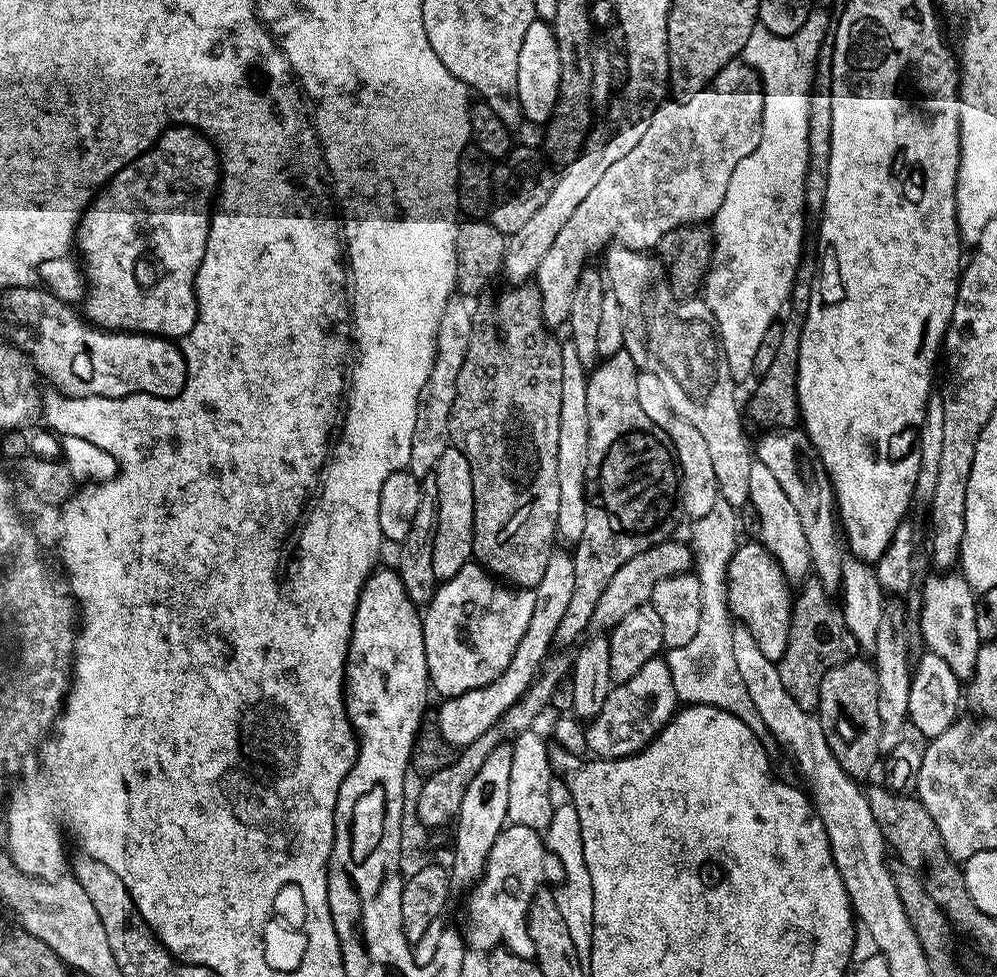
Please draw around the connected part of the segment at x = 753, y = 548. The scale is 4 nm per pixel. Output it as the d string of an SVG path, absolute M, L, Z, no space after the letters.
M744 543L737 546L730 558L728 611L743 627L750 630L750 634L754 634L754 642L758 642L758 650L762 650L766 658L779 662L786 650L792 625L794 592L788 589L790 581L780 569L780 563L772 558L763 544Z

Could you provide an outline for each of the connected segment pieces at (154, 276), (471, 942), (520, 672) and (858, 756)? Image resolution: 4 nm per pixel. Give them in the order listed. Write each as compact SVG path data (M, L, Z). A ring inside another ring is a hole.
M177 126L167 128L161 136L157 136L155 144L143 152L137 160L132 160L118 174L99 189L96 197L92 199L84 215L79 217L74 233L74 248L80 251L79 259L82 261L84 279L88 285L86 295L82 301L82 312L87 323L96 325L97 328L119 330L122 332L141 332L147 336L163 336L165 338L183 338L194 326L196 321L196 275L202 262L202 254L206 254L210 222L214 211L214 193L220 182L220 158L218 149L211 140L195 128Z
M509 823L498 834L488 855L488 865L484 867L483 877L475 888L484 892L484 888L492 888L492 880L500 880L500 892L504 892L504 900L508 900L508 904L504 904L504 920L508 920L508 924L516 924L516 928L508 928L508 924L504 924L504 932L462 932L471 951L473 948L476 952L487 954L493 948L501 947L496 936L504 936L503 947L527 960L535 957L534 942L528 933L528 907L534 894L542 888L540 879L544 876L544 856L546 857L546 844L539 831Z
M553 551L550 562L546 562L546 571L542 574L542 582L534 589L534 614L530 614L530 626L526 626L526 634L522 642L518 642L518 650L510 662L508 669L497 680L484 688L466 690L457 696L447 697L440 708L435 722L442 730L442 736L457 750L463 750L474 738L482 738L486 730L497 727L504 715L522 699L525 692L532 687L544 660L553 649L558 630L558 622L562 622L562 614L566 614L566 605L570 603L570 594L574 594L574 562L569 553Z
M853 658L826 670L820 683L818 719L834 758L848 776L863 778L872 772L876 759L882 756L880 739L882 722L878 719L878 674L871 659Z

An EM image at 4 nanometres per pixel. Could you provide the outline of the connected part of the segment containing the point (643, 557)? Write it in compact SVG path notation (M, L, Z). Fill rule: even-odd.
M669 538L661 544L650 546L642 554L634 554L634 558L630 558L630 562L626 562L626 566L622 566L618 574L614 574L614 578L610 578L606 590L602 590L602 598L598 598L598 606L594 606L592 624L600 627L597 628L600 630L612 629L615 624L622 622L622 618L626 618L626 614L630 614L630 610L638 610L638 606L651 601L654 586L662 578L687 572L693 564L694 553L691 547L687 543L679 544L676 538Z

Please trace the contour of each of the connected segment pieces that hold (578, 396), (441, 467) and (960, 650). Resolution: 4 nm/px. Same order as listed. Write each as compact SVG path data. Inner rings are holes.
M571 342L561 343L562 350L562 414L558 414L558 526L556 535L569 546L575 545L586 530L586 498L584 497L584 475L588 465L588 443L590 442L590 418L586 402L588 372L578 358Z
M450 446L438 458L435 470L438 486L436 503L436 529L431 535L434 550L434 574L437 581L443 582L454 578L462 566L473 559L472 539L474 538L474 482L470 474L470 462L459 448Z
M932 574L922 587L920 601L920 636L924 639L924 648L929 652L938 654L950 670L962 682L972 679L976 652L980 649L981 638L976 625L977 593L973 592L970 585L960 574Z

